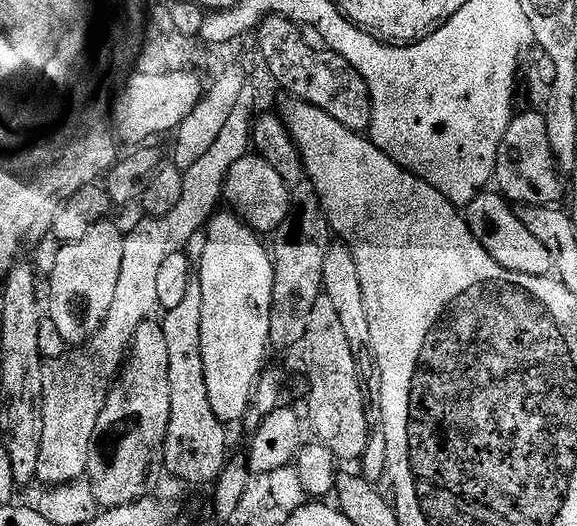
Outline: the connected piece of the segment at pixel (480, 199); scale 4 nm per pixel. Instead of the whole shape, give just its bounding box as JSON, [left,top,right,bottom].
[466,194,554,277]

